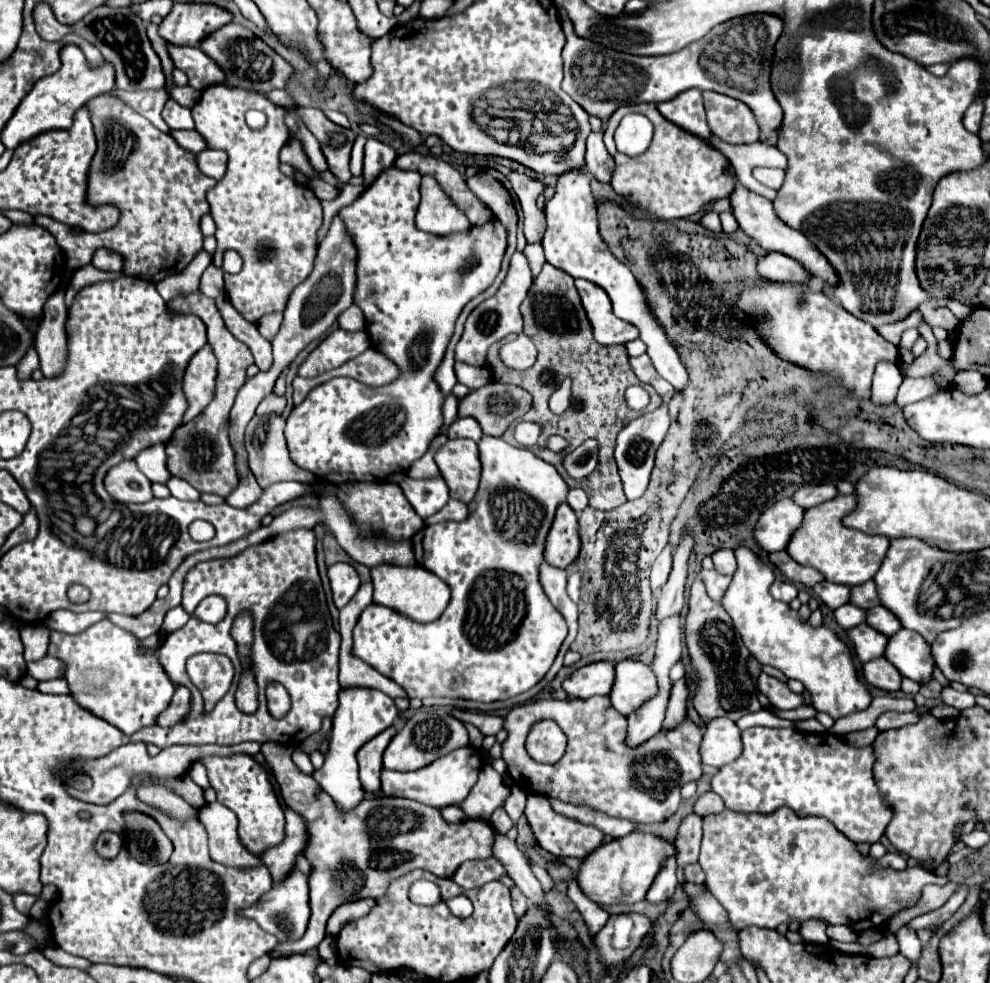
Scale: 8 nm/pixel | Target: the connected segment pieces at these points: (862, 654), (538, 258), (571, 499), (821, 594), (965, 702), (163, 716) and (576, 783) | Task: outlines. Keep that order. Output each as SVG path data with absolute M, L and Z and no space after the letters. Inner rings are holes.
M866 623L852 627L846 633L846 637L852 649L856 649L856 657L860 663L882 657L882 649L886 647L886 641L888 641L886 637L882 637L882 633L878 633L876 629L870 629L870 625Z
M540 243L526 245L526 249L524 249L524 255L526 255L526 259L528 259L528 265L530 265L530 269L532 269L532 275L536 277L536 275L540 273L542 265L546 263L546 259L544 259L544 253L542 253L542 245L540 245Z
M570 489L568 497L566 497L566 503L574 509L576 515L580 515L582 509L588 505L588 499L586 499L586 493L582 489Z
M822 581L822 583L818 583L818 585L812 587L812 593L822 601L822 605L826 605L830 611L834 611L840 605L848 603L850 587L848 585L836 585L836 583Z
M944 687L942 693L940 693L940 699L946 705L952 705L956 709L966 709L966 707L972 707L974 705L974 695L970 691L960 693L960 691L954 691L952 687Z
M176 687L170 705L156 717L156 723L162 727L176 725L178 721L184 719L188 709L190 709L190 691L186 687Z
M590 697L590 699L564 699L564 701L530 701L518 707L512 707L510 713L504 717L504 729L508 731L508 739L502 743L502 759L508 765L508 775L518 783L520 789L530 791L530 793L544 793L546 797L554 797L572 805L586 805L596 811L602 811L610 817L618 819L628 819L640 825L650 825L650 823L660 823L668 819L672 813L676 813L682 797L680 789L688 781L696 781L700 777L700 757L698 757L698 747L702 741L702 731L692 719L684 719L678 727L670 731L660 731L656 737L648 739L646 743L638 747L628 747L626 745L626 717L620 715L608 701L608 697ZM538 719L554 719L560 729L568 737L568 747L566 755L554 763L554 765L544 765L536 763L530 759L530 755L524 749L524 729L530 729L530 725Z

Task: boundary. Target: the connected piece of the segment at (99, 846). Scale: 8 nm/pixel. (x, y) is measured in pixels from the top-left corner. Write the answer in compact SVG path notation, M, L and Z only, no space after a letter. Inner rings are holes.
M102 833L98 837L98 843L96 843L96 851L98 855L106 857L106 859L112 859L118 855L118 851L122 849L122 837L116 835L116 833Z

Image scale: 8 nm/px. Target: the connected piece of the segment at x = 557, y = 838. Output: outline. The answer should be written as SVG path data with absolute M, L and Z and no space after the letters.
M530 795L528 803L526 803L526 811L524 811L538 843L542 849L546 849L548 853L556 855L556 857L584 857L590 851L594 851L596 847L602 845L604 841L604 833L600 829L596 829L594 825L584 825L576 819L570 819L566 815L560 815L552 809L550 801L546 797L540 795Z

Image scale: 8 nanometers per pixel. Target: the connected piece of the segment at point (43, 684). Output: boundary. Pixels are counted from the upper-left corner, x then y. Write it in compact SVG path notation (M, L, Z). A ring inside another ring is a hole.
M62 677L60 679L50 679L50 681L40 681L38 691L44 691L44 693L68 693L68 683Z

